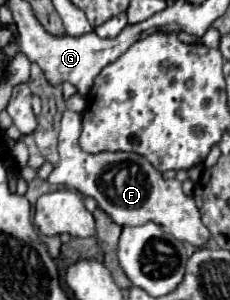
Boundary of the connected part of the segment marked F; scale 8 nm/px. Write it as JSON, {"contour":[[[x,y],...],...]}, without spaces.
{"contour":[[[64,111],[60,121],[60,161],[50,173],[52,185],[64,185],[82,195],[90,195],[98,201],[98,207],[106,211],[118,225],[144,225],[148,221],[164,227],[166,233],[194,247],[204,247],[210,239],[208,227],[200,219],[200,211],[190,195],[184,195],[178,179],[164,179],[162,173],[138,153],[84,153],[78,145],[82,133],[82,115]]]}

